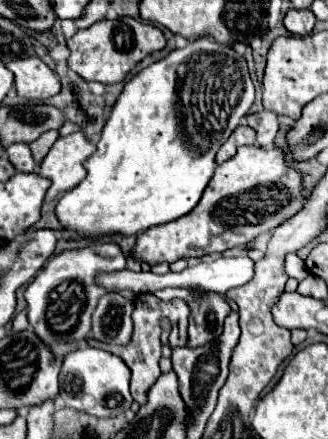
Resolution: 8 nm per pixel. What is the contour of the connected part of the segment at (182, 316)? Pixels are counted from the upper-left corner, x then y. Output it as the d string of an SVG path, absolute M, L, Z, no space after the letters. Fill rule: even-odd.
M145 293L140 294L135 299L134 306L134 334L130 338L130 342L126 346L118 346L118 344L104 344L100 340L94 340L94 338L88 338L86 342L90 346L96 346L96 348L104 348L116 356L120 356L126 366L132 370L132 380L130 380L130 392L132 392L132 398L138 402L138 404L146 404L146 394L148 394L148 388L156 382L156 378L160 376L160 368L158 368L158 360L162 356L162 340L160 340L160 318L166 316L170 318L172 322L172 332L170 332L170 338L168 338L168 344L170 348L178 348L178 346L186 346L188 344L188 306L184 300L170 300L170 302L164 302L154 294Z

